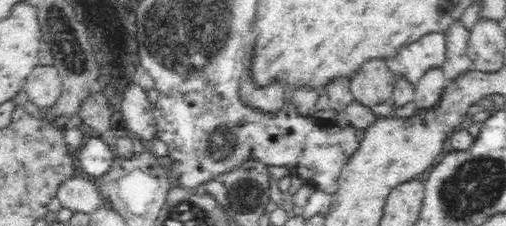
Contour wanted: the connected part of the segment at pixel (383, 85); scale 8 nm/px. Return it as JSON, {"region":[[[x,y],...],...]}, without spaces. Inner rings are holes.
{"region":[[[380,61],[366,62],[350,79],[351,94],[366,106],[382,104],[391,97],[398,74]]]}

